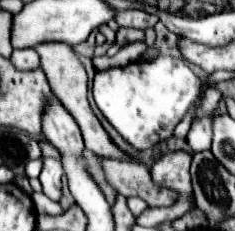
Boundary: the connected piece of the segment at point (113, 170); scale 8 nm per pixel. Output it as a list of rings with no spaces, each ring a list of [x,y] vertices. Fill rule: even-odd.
[[[107,158],[103,160],[103,168],[111,186],[117,188],[119,194],[131,198],[139,196],[149,206],[173,206],[179,200],[179,192],[155,186],[151,182],[151,174],[143,164],[137,162],[123,162]]]

